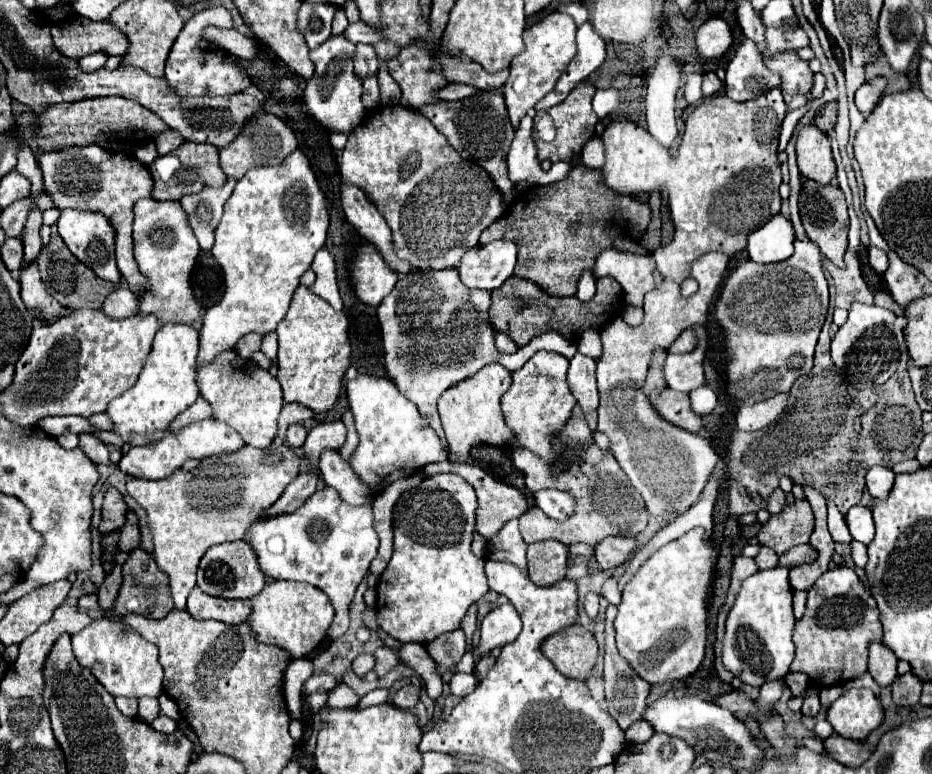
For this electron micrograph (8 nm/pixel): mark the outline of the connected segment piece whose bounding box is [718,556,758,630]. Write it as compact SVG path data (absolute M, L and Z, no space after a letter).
M736 556L736 558L734 558L732 584L730 584L730 590L728 590L728 598L726 598L724 606L722 606L720 618L718 618L718 630L724 628L724 618L726 618L726 614L730 612L730 608L732 608L732 604L734 604L738 592L740 592L740 584L742 584L748 576L752 576L754 572L758 572L758 566L756 566L754 558L746 558L746 556Z

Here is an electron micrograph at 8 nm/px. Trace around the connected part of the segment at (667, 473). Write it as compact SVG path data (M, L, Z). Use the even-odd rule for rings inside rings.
M612 248L612 250L604 250L596 260L596 268L594 268L596 276L612 276L624 288L624 294L626 294L624 300L632 304L632 306L626 306L626 312L622 318L616 318L606 330L602 330L604 356L598 360L598 372L596 372L598 390L600 390L598 430L610 438L612 442L610 450L614 458L630 478L632 486L642 494L646 508L652 516L658 516L658 518L666 516L666 522L672 522L684 512L678 520L674 520L672 524L656 532L650 538L650 542L636 552L636 556L630 560L630 566L626 564L626 570L618 580L620 590L636 574L636 570L664 544L680 538L682 534L686 534L696 526L702 526L708 534L712 532L712 508L716 504L718 488L720 488L720 474L718 472L712 474L712 470L718 464L720 456L716 454L708 438L694 436L692 432L684 432L682 428L672 428L672 424L668 424L656 412L656 408L650 406L646 394L642 392L642 386L646 382L646 372L648 372L652 354L656 350L666 351L672 344L672 340L676 340L676 336L680 336L680 332L684 332L686 328L694 324L706 324L718 286L722 284L726 266L728 266L728 256L720 252L710 252L698 258L692 264L692 278L698 280L700 290L690 298L682 298L678 284L674 284L672 280L662 280L658 286L658 268L652 254L620 252Z

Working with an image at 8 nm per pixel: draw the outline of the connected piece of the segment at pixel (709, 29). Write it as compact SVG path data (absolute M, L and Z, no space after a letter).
M710 18L696 30L696 50L704 60L724 56L732 46L732 30L722 18Z

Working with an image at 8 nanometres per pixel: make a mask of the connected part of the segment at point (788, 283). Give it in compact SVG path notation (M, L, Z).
M796 240L794 248L796 252L788 260L776 264L744 262L736 266L728 276L728 280L724 282L724 288L716 302L716 316L724 316L724 332L726 332L726 354L728 354L726 392L732 400L740 400L740 402L748 398L756 400L756 402L748 400L738 408L736 412L738 430L754 432L778 420L788 404L788 394L780 394L780 392L790 392L794 380L798 376L808 374L814 366L816 340L828 312L828 282L822 270L820 248L810 240Z

